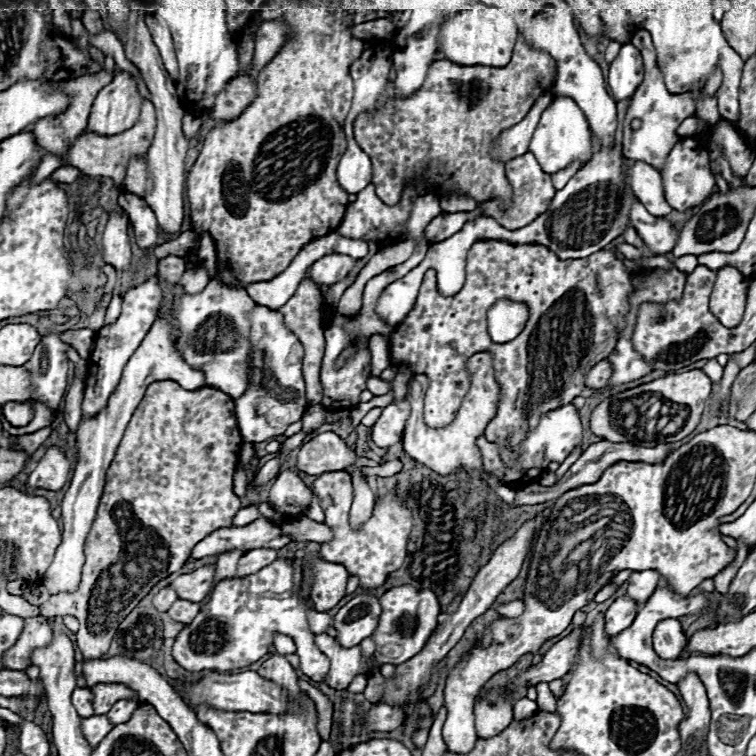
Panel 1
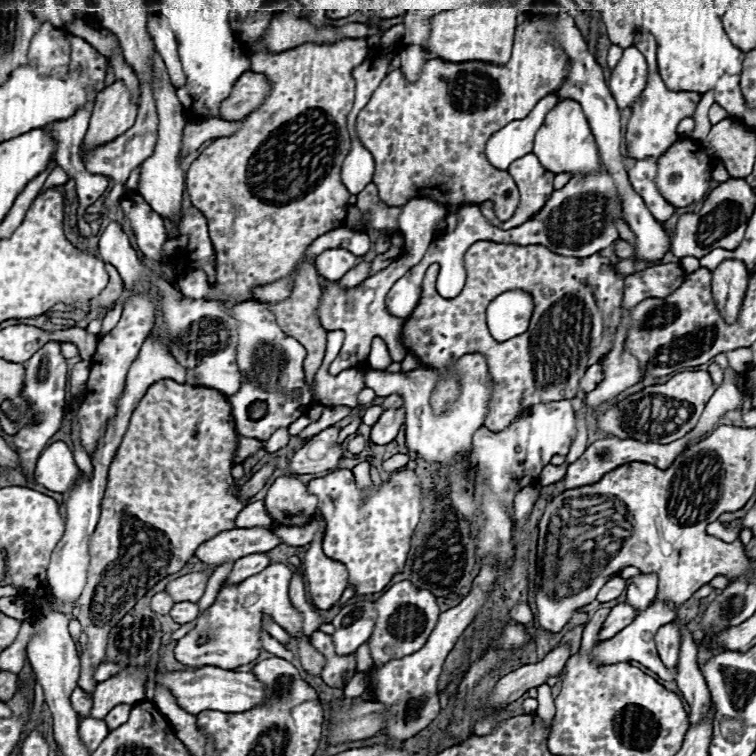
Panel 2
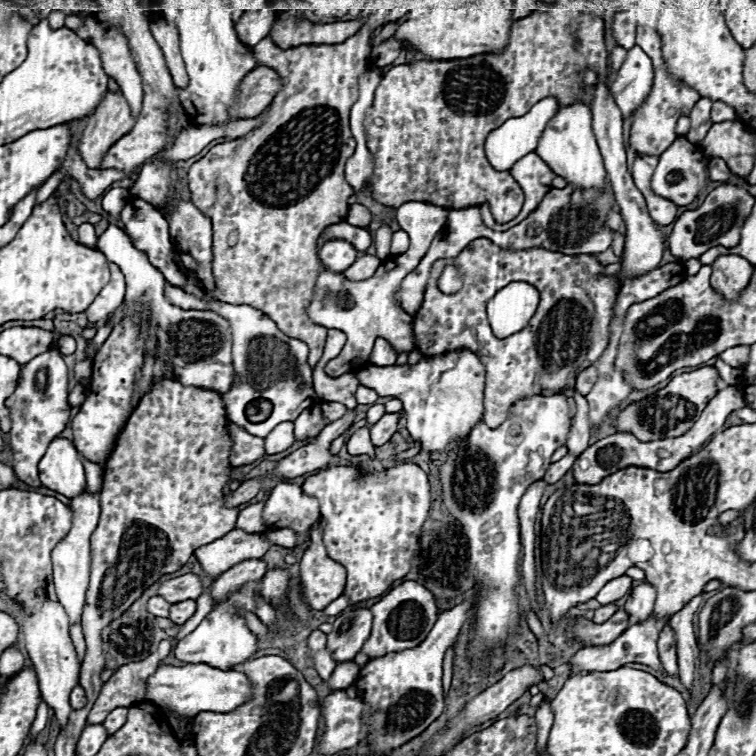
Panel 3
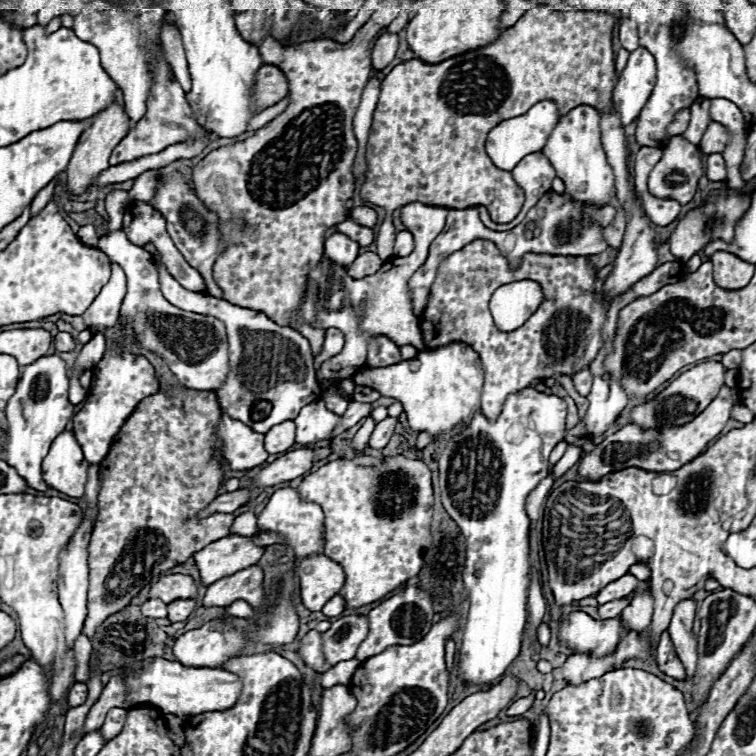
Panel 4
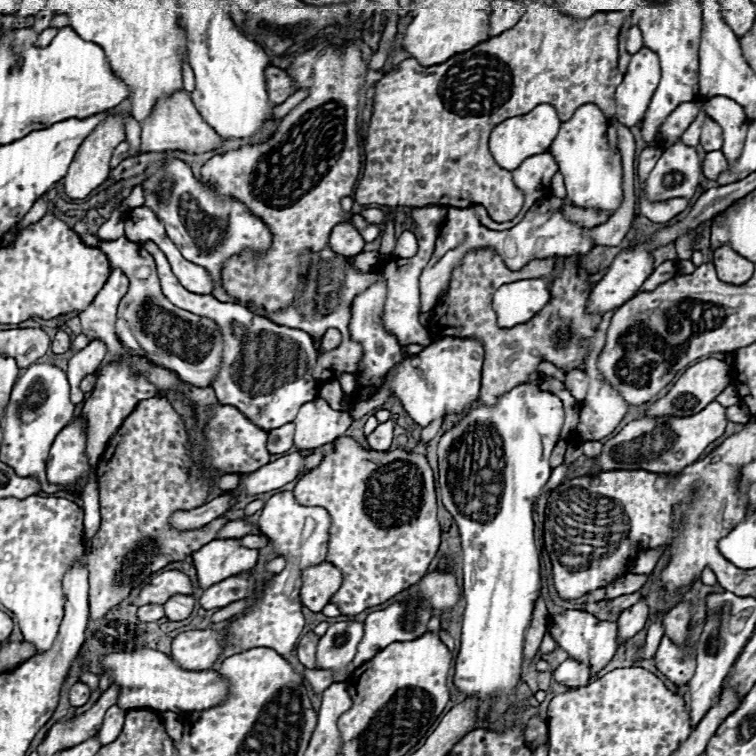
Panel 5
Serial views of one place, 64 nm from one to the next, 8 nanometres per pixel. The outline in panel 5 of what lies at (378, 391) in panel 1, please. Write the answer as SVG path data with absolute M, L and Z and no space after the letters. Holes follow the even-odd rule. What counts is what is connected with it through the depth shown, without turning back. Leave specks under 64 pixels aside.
M442 338L426 346L420 354L406 358L396 366L392 374L382 378L382 384L396 396L408 416L418 426L428 426L430 422L454 414L464 414L472 404L478 402L480 380L482 380L484 348L478 340L470 338Z

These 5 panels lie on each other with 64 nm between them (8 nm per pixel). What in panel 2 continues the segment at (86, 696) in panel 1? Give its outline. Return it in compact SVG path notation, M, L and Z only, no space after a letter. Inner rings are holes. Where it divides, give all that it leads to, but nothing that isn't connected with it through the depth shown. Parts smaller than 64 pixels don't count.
M76 688L76 690L72 692L72 706L74 706L74 710L84 718L84 716L88 716L90 710L92 710L92 696L90 696L88 692L84 692L82 688Z

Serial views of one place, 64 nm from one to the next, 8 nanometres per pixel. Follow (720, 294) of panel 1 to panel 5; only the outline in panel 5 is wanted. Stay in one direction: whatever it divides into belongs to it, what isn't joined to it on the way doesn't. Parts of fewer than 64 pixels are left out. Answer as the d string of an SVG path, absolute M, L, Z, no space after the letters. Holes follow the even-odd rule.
M722 246L714 250L714 266L718 272L718 278L726 284L744 284L750 280L754 272L754 264L742 256L738 256L730 246Z

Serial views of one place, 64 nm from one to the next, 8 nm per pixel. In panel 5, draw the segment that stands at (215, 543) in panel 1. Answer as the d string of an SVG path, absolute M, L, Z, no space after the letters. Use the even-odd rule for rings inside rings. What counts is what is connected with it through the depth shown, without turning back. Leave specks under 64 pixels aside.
M224 538L202 546L192 554L192 560L198 572L198 582L206 590L210 584L226 580L226 576L252 570L258 562L258 550L242 546L238 538Z

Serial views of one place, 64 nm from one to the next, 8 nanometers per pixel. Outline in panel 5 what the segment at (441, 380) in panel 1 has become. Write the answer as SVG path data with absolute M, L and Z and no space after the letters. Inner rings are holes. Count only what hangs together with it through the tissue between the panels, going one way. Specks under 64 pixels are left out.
M474 248L466 252L462 262L452 270L448 288L442 292L436 306L432 308L432 316L426 326L430 332L430 340L436 342L446 336L480 340L484 346L484 380L480 390L480 402L484 406L496 406L502 394L530 382L530 376L538 374L540 362L550 362L566 372L582 366L582 362L590 354L590 340L594 338L596 328L602 320L600 314L586 312L588 296L594 288L588 278L590 274L582 268L580 262L566 260L566 264L560 264L554 256L530 260L522 270L512 272L492 248ZM554 270L560 272L554 280L548 282L548 304L538 314L534 314L534 318L530 318L524 328L520 326L520 332L498 328L494 310L492 306L488 306L498 286L516 282L518 276L548 278Z

